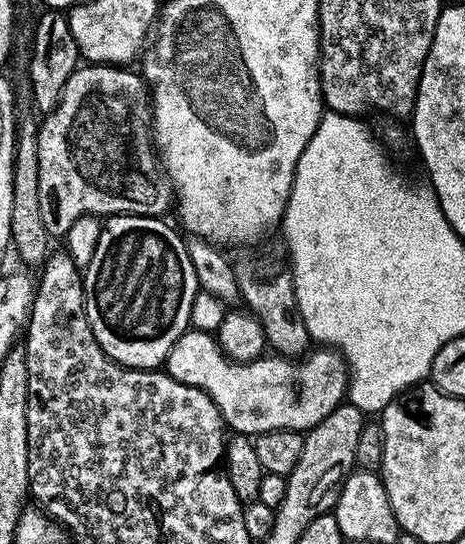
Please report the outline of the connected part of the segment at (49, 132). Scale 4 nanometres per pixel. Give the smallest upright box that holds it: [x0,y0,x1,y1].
[38,64,175,236]

